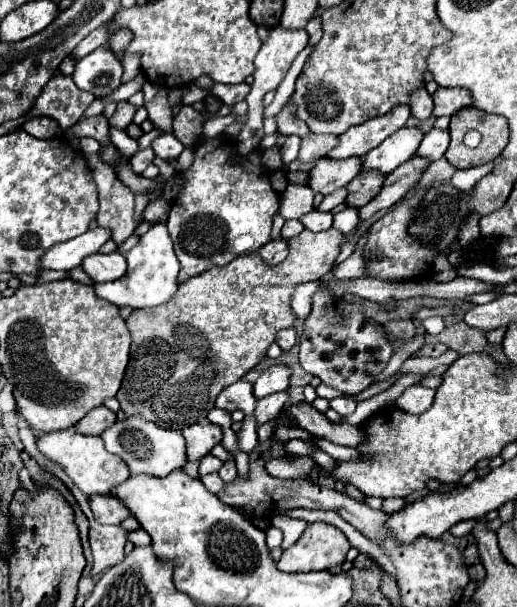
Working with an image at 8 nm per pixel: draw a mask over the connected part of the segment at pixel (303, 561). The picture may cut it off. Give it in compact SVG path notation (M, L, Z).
M312 523L306 527L306 531L300 535L300 539L290 549L286 549L282 553L282 557L278 561L280 565L276 563L276 567L280 567L280 571L284 571L284 573L324 571L324 569L332 569L336 565L342 565L348 549L350 549L350 543L342 531L338 531L336 527L326 525L326 523Z

